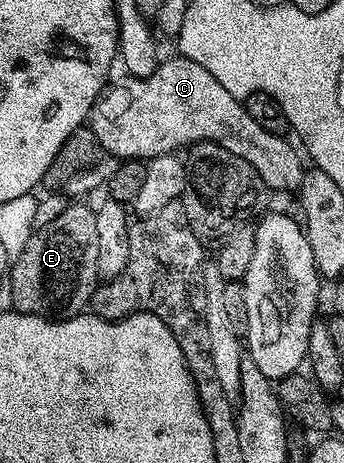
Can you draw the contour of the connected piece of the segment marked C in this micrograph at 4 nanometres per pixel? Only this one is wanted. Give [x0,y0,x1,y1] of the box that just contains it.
[89,55,305,191]

